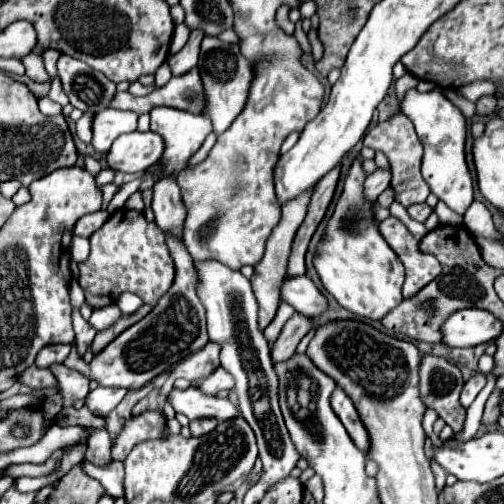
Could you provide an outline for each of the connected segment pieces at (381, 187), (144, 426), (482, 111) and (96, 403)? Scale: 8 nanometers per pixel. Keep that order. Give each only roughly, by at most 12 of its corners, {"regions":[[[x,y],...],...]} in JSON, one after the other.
{"regions":[[[376,170],[364,180],[366,202],[390,186],[392,174]],[[162,414],[132,416],[112,444],[124,460],[138,442],[162,438]],[[484,95],[476,102],[480,116],[490,116],[497,106],[494,95]],[[126,388],[88,392],[86,408],[106,416],[122,402]]]}

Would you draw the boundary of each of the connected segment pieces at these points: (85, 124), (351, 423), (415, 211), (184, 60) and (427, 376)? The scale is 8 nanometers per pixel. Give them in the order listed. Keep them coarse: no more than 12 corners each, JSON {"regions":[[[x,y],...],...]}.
{"regions":[[[92,112],[76,122],[76,134],[84,144],[92,140]],[[336,388],[332,410],[354,444],[368,452],[368,432],[352,400]],[[422,204],[410,206],[410,218],[426,222],[432,208]],[[192,30],[180,52],[166,62],[174,76],[196,66],[202,30]],[[422,356],[420,394],[440,418],[462,432],[460,368]]]}

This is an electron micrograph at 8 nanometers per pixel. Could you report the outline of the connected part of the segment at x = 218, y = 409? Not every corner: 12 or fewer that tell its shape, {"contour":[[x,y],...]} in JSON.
{"contour":[[194,386],[170,392],[174,410],[190,420],[234,420],[240,410],[228,398]]}

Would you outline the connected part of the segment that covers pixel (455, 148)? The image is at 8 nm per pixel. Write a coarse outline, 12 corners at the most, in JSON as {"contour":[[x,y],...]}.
{"contour":[[436,88],[400,100],[422,176],[454,212],[474,200],[466,120]]}

